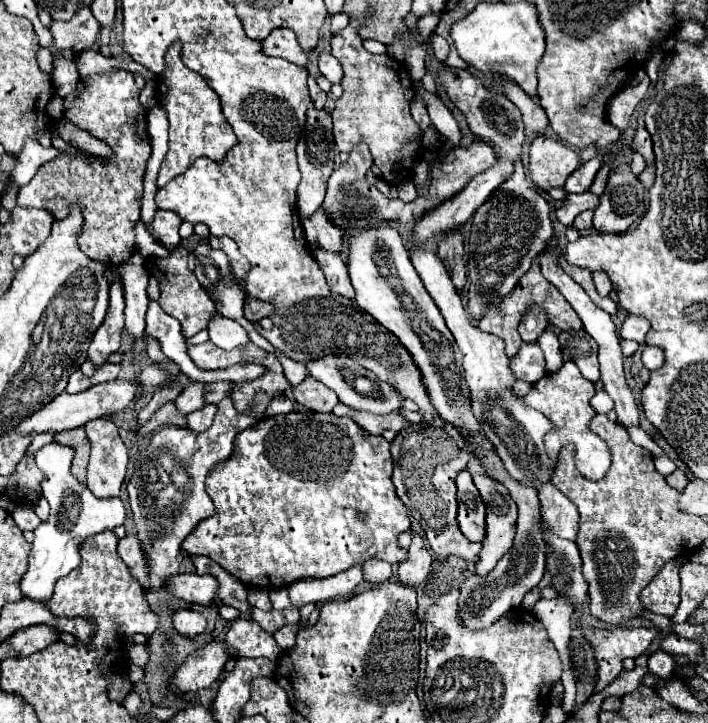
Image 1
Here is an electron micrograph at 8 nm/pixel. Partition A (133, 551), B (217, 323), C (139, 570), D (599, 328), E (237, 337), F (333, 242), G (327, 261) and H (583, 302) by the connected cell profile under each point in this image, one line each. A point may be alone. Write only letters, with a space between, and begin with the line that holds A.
A C
B E
D H
F
G

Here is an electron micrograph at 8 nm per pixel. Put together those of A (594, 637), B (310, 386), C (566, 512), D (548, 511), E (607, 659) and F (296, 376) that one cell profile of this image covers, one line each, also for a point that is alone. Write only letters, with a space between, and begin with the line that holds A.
A E
B
C D
F

